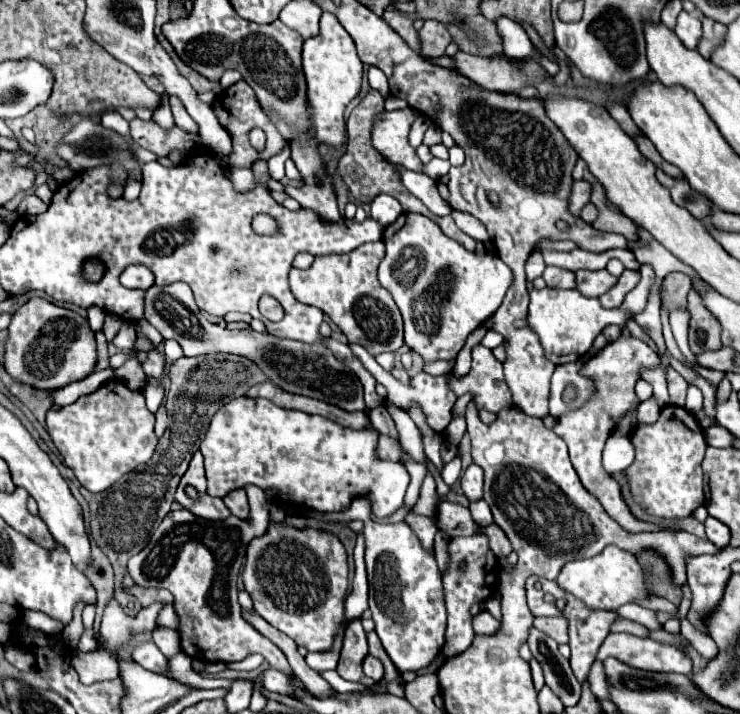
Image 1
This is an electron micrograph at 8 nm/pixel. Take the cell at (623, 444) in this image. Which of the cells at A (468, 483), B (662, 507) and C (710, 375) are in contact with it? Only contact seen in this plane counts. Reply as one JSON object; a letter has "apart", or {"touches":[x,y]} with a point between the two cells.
{"A":"apart","B":{"touches":[635,452]},"C":"apart"}

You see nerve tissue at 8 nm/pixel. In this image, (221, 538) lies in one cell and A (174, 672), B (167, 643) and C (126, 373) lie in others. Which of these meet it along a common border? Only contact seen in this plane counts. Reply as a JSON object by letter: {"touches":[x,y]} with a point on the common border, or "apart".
{"A":{"touches":[185,655]},"B":{"touches":[178,640]},"C":"apart"}

